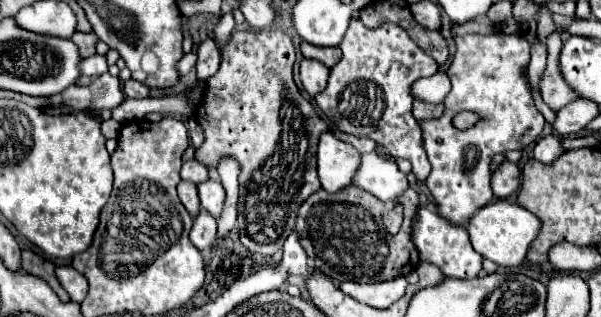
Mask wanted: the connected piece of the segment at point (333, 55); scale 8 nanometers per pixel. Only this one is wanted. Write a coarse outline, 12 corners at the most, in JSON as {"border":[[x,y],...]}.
{"border":[[302,42],[304,58],[332,68],[342,58],[340,48],[320,48]]}

